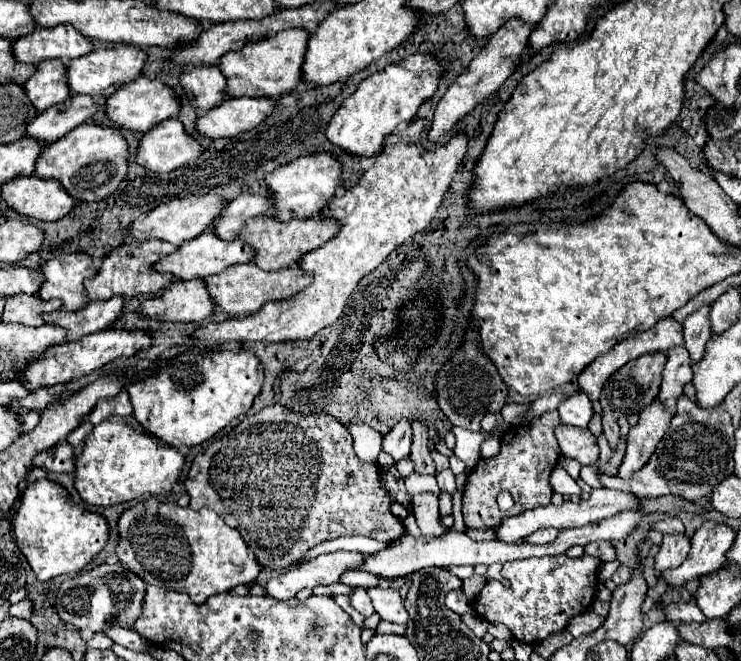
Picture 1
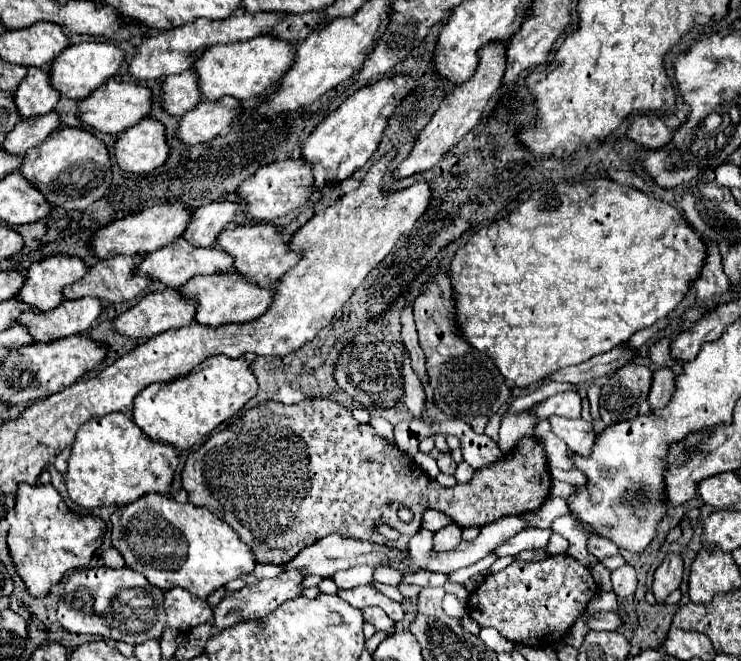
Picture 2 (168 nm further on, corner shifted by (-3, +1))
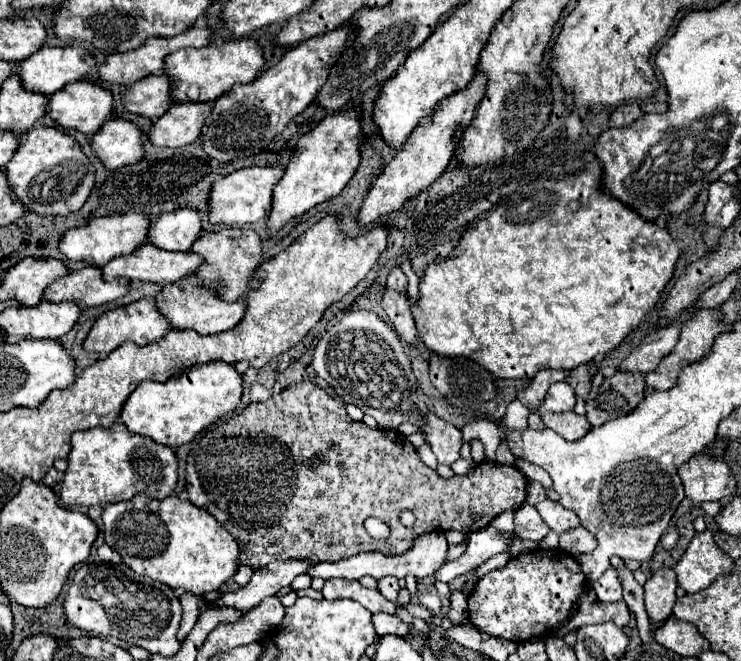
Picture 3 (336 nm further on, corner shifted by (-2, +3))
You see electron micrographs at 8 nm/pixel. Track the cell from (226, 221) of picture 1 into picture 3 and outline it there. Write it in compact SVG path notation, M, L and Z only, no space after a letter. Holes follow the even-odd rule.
M178 208L176 212L168 212L158 216L148 234L148 242L164 250L190 250L192 244L200 238L202 222L200 210L196 208Z

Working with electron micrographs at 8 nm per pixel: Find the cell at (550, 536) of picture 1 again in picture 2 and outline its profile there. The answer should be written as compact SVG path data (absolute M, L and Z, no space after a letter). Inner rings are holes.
M525 528L521 532L517 532L513 538L505 540L501 546L497 546L497 550L493 550L493 554L501 556L515 556L523 550L539 550L545 548L549 542L549 536L553 532L551 530L535 530L535 528Z

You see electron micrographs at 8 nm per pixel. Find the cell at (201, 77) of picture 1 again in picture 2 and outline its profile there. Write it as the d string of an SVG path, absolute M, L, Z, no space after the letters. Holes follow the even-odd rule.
M193 70L167 76L161 82L161 108L175 118L193 110L199 100L201 92L197 88L197 76Z

